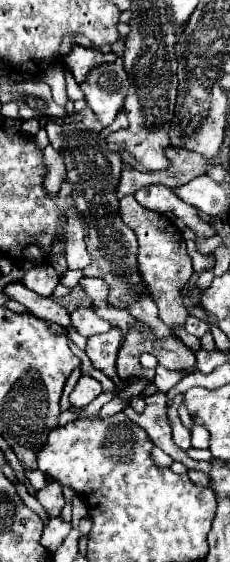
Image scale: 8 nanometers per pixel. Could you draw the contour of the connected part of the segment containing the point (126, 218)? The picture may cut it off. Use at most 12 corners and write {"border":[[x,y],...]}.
{"border":[[133,196],[119,216],[137,236],[139,274],[171,330],[189,312],[193,268],[181,230]]}

